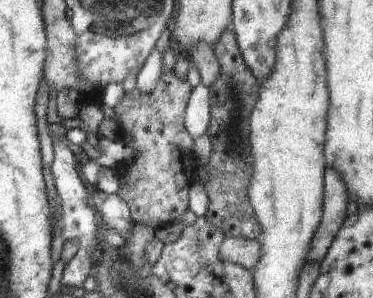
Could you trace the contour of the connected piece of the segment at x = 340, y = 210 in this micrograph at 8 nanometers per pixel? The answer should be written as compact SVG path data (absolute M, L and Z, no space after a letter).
M333 167L326 168L324 182L323 220L316 230L315 237L312 238L306 258L307 265L314 263L317 267L328 254L337 230L342 228L347 208L348 191L344 179Z

